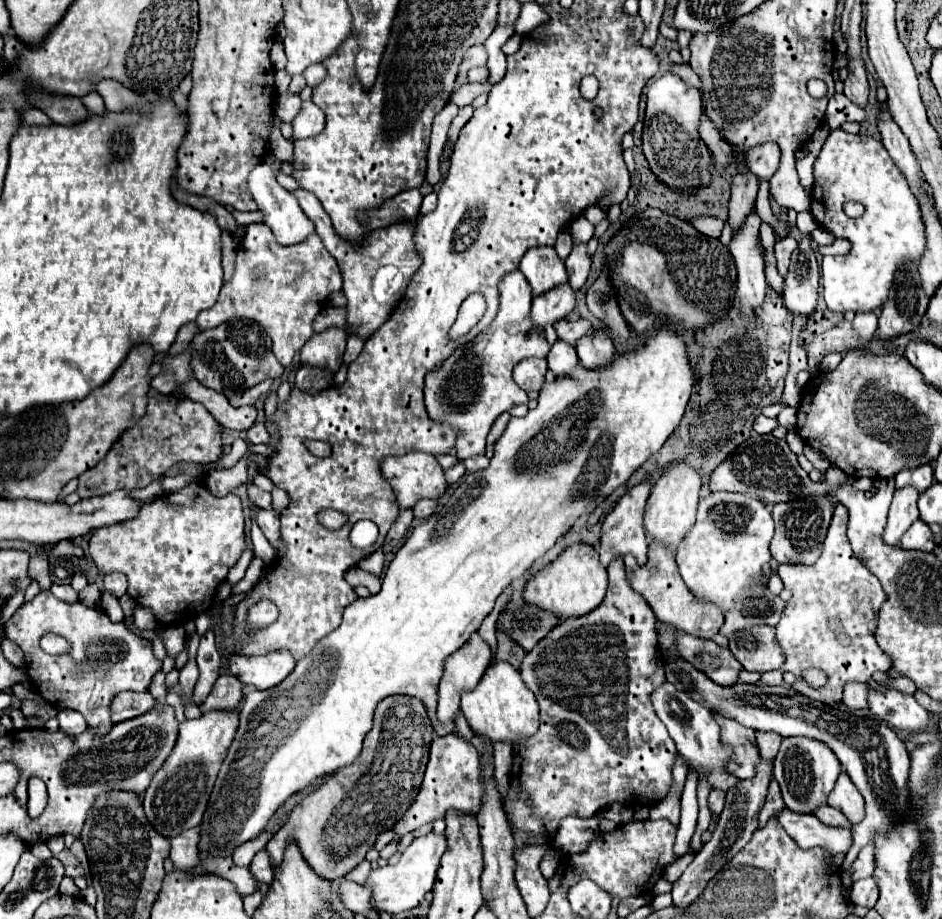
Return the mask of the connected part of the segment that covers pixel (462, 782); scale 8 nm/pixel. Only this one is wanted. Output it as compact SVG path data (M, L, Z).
M456 735L436 737L430 747L430 759L428 759L428 767L426 767L418 797L414 799L412 807L406 809L406 815L402 815L402 819L398 819L396 827L392 827L394 839L380 851L380 857L390 859L398 851L398 843L406 833L410 833L426 823L434 823L436 819L444 819L448 809L460 809L464 813L478 813L480 803L482 803L480 759L478 759L478 751L474 749L474 745L468 741L462 741Z

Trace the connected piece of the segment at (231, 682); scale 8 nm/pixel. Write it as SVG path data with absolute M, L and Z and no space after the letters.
M222 673L210 695L200 703L200 711L212 711L212 709L236 709L244 697L244 685L230 673Z

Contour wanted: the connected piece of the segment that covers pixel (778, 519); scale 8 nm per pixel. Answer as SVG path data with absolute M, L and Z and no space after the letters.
M828 495L796 499L794 503L776 503L772 509L772 517L776 523L776 533L770 543L770 553L778 563L804 563L812 565L822 551L822 543L826 539L826 531L832 519L832 503Z

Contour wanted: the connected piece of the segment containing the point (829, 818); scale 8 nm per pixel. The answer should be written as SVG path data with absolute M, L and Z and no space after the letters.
M826 805L826 807L818 807L818 811L816 813L812 813L812 815L816 815L818 819L822 819L822 823L826 823L826 825L834 825L834 827L850 827L850 823L848 823L848 819L838 811L838 809L832 809L830 805Z

